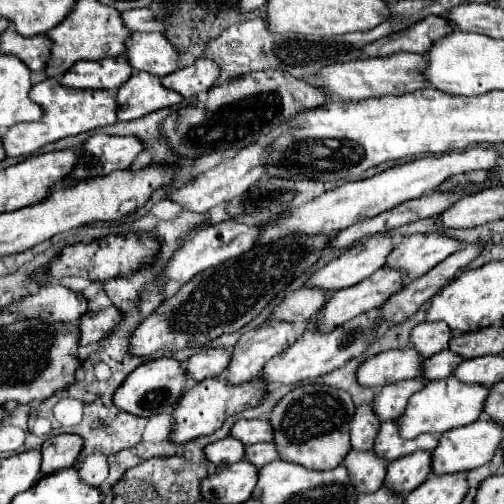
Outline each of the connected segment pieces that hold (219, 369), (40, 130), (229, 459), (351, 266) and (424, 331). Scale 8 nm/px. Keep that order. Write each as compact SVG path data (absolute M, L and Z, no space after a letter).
M205 349L201 353L195 353L185 361L187 377L197 383L209 377L219 377L227 369L229 357L231 355L225 349Z
M47 77L45 81L33 85L31 99L43 105L45 115L37 123L19 123L3 133L7 157L25 157L57 139L117 123L117 101L107 89L69 89L63 87L57 77Z
M225 437L221 441L209 443L205 447L205 459L211 461L213 465L227 465L243 459L245 445L233 437Z
M387 235L369 237L365 243L349 247L341 257L329 261L325 267L317 269L307 281L305 287L323 289L327 293L357 285L359 281L373 275L383 267L393 241Z
M421 323L411 331L409 345L421 355L431 357L443 349L447 349L447 341L453 337L453 333L443 323Z

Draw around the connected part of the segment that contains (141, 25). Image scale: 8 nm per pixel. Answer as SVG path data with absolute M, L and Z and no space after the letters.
M133 9L123 13L125 23L129 25L131 31L165 31L167 23L163 23L161 19L157 21L155 13L151 9Z

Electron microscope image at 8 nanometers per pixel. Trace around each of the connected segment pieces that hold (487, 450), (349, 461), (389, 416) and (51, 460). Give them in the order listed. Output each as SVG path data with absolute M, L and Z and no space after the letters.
M481 415L477 421L473 421L471 425L459 427L459 429L451 429L447 433L443 433L439 437L439 445L433 449L431 455L431 467L435 475L447 475L447 473L461 473L461 471L471 471L477 469L485 463L491 461L499 441L503 439L503 425L493 423L489 417Z
M351 449L343 461L357 493L375 493L383 485L387 461L375 457L371 451Z
M419 379L399 381L395 385L385 385L373 399L373 411L379 417L379 421L397 419L403 413L409 397L423 387L425 387L425 381L419 381Z
M53 435L47 437L41 445L41 473L51 475L55 471L73 467L77 461L77 455L81 451L81 437L75 435Z

